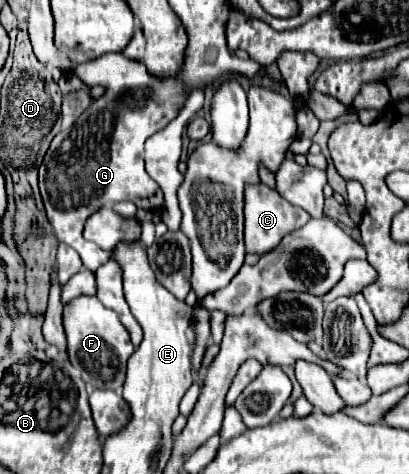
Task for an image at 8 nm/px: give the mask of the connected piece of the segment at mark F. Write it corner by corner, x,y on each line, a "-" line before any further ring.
78,297
64,307
64,329
68,337
70,363
80,371
86,389
90,393
96,389
120,391
126,377
126,363
134,353
134,345
128,331
118,321
118,315
106,309
98,297

